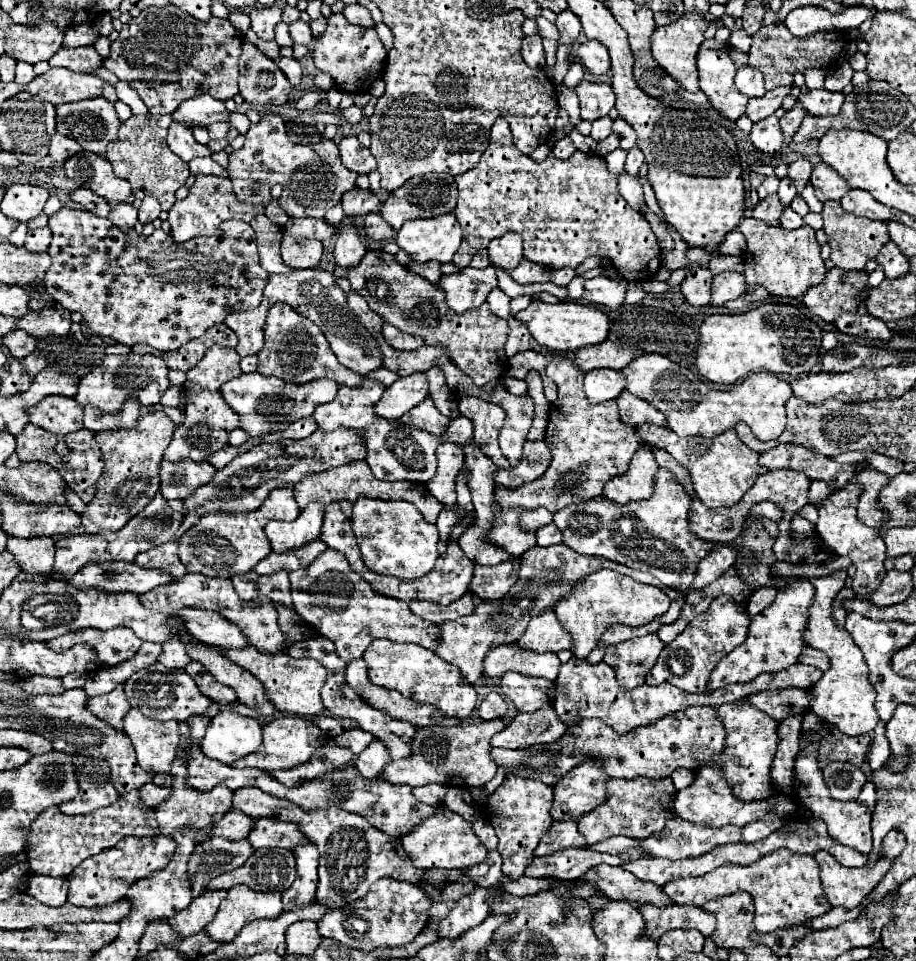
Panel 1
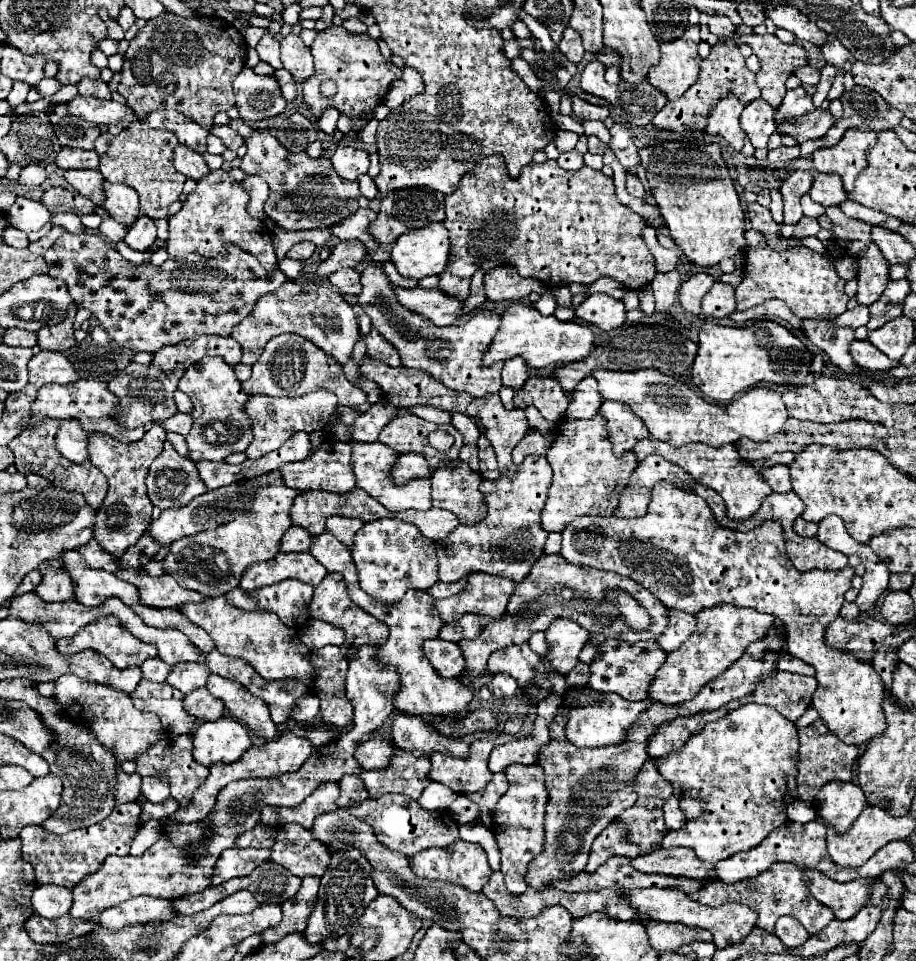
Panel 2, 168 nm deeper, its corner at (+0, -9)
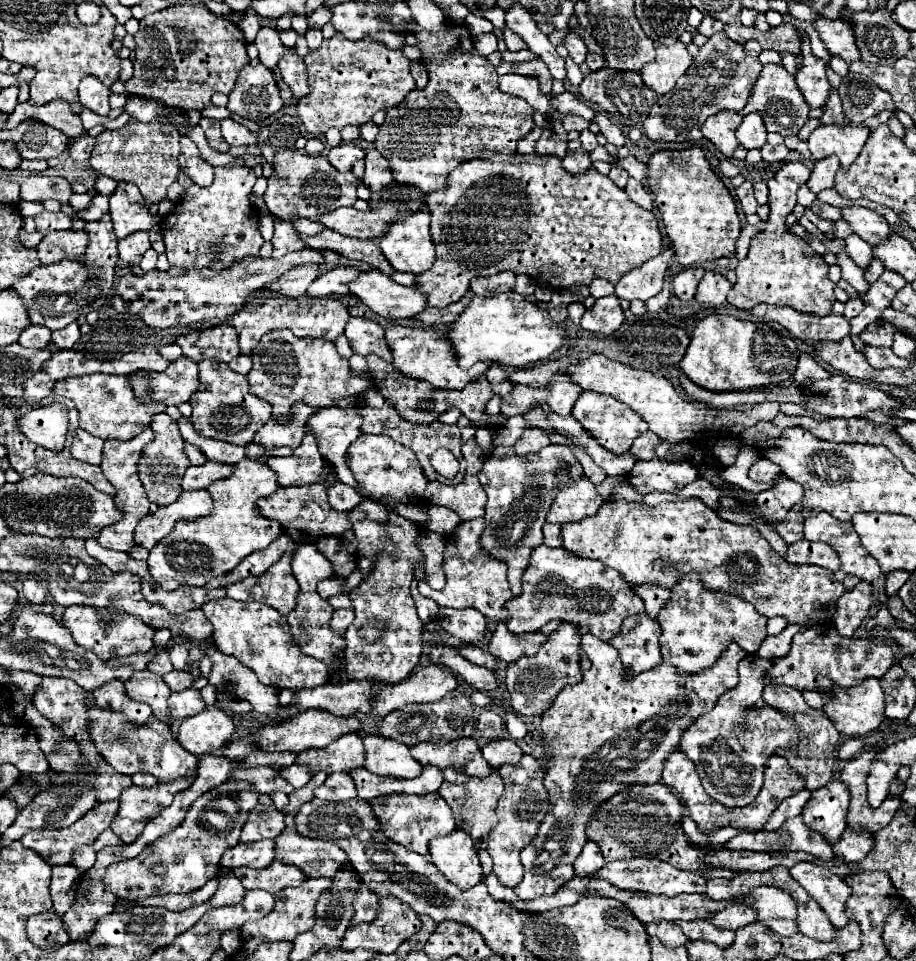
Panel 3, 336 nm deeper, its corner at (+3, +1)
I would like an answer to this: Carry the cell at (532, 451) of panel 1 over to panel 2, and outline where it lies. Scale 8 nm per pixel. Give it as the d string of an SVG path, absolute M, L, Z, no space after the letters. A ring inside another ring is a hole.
M527 456L523 464L519 464L513 480L507 480L507 477L483 480L479 490L487 502L487 516L473 526L459 524L447 538L435 542L439 580L457 582L467 572L489 572L521 582L529 574L533 562L543 554L547 532L541 526L539 514L545 506L549 486L551 466L545 456Z

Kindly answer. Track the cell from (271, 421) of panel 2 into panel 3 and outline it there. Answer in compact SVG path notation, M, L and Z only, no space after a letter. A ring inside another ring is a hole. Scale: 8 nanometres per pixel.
M298 402L294 408L292 418L288 420L288 424L276 424L276 420L266 422L258 434L254 436L254 442L258 446L264 448L274 448L274 446L288 446L288 448L298 448L302 438L304 438L304 426L310 414L314 414L316 410L312 410L310 406L306 406L304 402Z

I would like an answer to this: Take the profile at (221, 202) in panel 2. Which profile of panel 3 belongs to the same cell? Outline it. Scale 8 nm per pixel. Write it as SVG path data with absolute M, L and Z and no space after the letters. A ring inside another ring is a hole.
M244 166L214 168L214 182L206 188L192 184L172 214L162 220L162 238L170 266L180 268L180 272L202 268L220 272L232 266L232 262L256 256L264 240L258 232L260 216L250 204L254 184L254 170Z

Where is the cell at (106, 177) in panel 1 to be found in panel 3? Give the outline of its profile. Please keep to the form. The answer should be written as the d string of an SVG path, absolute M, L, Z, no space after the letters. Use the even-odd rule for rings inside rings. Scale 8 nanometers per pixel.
M120 182L110 196L110 216L118 238L134 232L150 232L158 224L158 218L150 214L144 196L132 182Z

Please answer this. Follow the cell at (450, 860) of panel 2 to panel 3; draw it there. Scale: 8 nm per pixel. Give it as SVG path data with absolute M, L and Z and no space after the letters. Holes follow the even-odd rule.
M454 830L444 838L434 838L430 842L430 858L446 880L460 890L468 890L482 882L482 866L474 842L462 830Z

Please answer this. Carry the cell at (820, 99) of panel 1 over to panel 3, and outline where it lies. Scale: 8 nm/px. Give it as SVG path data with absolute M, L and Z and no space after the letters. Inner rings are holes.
M766 64L760 72L760 78L756 80L756 86L752 86L752 94L740 112L740 116L748 116L752 112L758 112L764 120L764 126L768 132L778 132L782 136L796 134L804 122L808 120L810 106L804 102L804 96L800 94L794 74L788 74L782 64Z

